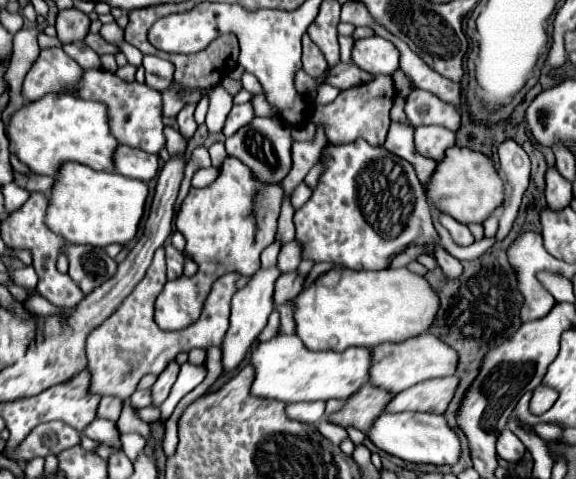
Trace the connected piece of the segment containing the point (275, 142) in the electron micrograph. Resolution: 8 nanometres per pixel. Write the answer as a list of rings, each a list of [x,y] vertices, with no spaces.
[[[255,118],[251,124],[243,126],[235,136],[225,140],[225,148],[229,154],[239,158],[249,166],[253,176],[263,184],[281,184],[291,170],[291,126],[283,124],[279,118]]]

